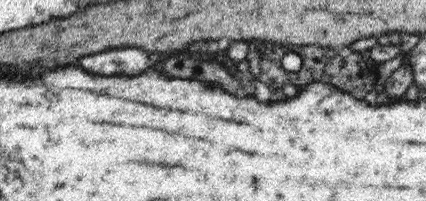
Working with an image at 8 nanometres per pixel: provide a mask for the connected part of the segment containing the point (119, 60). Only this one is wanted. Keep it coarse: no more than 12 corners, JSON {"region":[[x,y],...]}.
{"region":[[118,47],[80,57],[98,75],[138,75],[150,67],[144,49]]}

